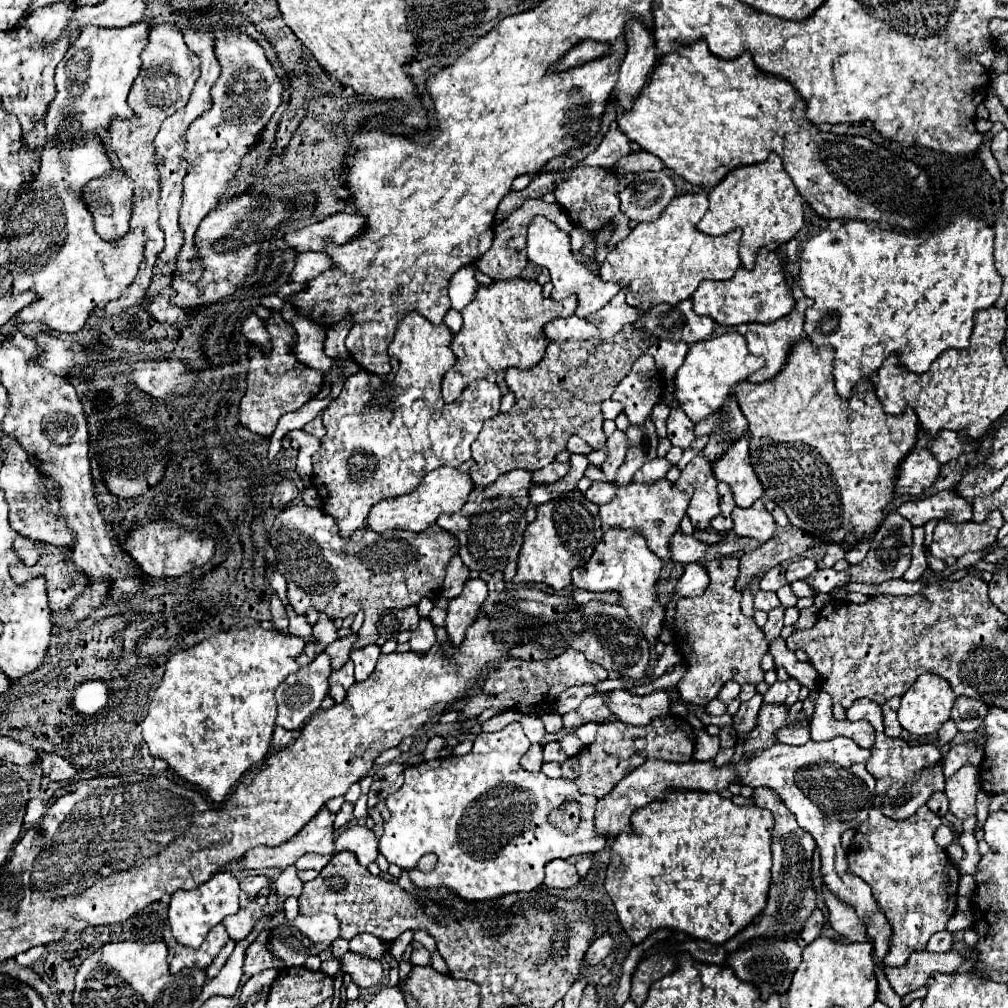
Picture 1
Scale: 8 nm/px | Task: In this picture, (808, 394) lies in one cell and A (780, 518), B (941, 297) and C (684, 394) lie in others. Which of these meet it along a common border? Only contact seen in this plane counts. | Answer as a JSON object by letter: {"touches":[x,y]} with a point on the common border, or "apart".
{"A":{"touches":[780,508]},"B":{"touches":[832,368]},"C":{"touches":[736,384]}}

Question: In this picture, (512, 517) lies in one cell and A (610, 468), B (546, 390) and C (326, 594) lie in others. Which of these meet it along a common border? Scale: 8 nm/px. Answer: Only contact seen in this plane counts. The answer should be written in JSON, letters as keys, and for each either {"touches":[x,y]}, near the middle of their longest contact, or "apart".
{"A":"apart","B":{"touches":[512,470]},"C":{"touches":[451,533]}}

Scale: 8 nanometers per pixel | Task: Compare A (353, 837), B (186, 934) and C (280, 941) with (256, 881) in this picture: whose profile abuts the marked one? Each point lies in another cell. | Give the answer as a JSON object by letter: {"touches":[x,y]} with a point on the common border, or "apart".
{"A":"apart","B":{"touches":[239,894]},"C":"apart"}

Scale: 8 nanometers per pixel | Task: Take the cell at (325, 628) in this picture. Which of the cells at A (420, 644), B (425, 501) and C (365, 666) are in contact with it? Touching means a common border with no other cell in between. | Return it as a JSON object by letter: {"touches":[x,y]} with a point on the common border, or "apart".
{"A":"apart","B":"apart","C":"apart"}

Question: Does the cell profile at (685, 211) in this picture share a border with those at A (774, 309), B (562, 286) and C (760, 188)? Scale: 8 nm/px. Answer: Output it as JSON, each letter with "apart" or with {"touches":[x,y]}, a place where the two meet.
{"A":{"touches":[714,279]},"B":{"touches":[608,280]},"C":{"touches":[722,233]}}

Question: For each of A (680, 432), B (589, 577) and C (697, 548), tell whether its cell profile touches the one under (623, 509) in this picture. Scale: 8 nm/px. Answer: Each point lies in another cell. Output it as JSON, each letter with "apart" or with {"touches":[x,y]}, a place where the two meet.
{"A":"apart","B":{"touches":[642,536]},"C":{"touches":[668,545]}}

